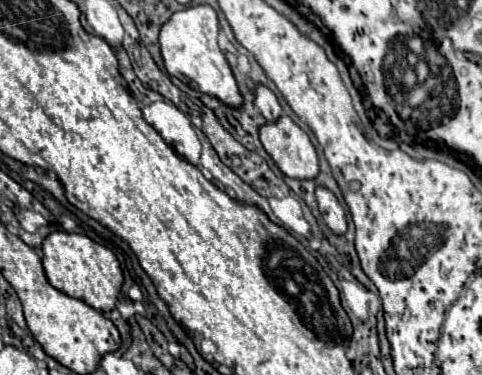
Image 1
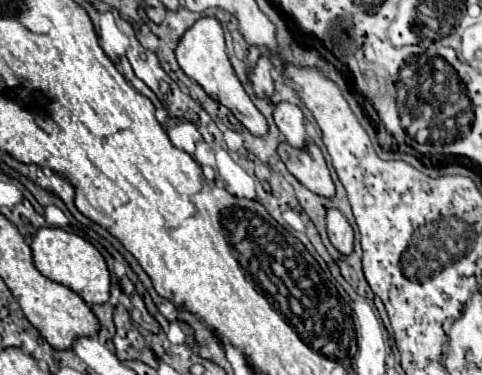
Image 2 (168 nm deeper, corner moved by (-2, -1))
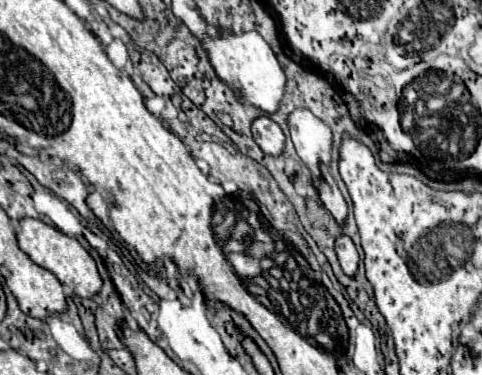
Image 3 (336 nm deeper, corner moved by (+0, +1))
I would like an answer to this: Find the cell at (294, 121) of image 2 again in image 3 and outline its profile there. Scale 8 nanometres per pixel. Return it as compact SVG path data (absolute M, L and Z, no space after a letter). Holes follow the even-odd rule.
M295 109L289 115L291 139L301 161L309 167L315 179L321 179L321 165L331 163L333 133L327 123L309 113L309 109Z

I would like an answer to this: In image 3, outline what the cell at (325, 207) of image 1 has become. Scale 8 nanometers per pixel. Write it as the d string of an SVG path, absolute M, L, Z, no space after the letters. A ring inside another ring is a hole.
M341 235L337 241L335 241L335 251L337 251L337 257L339 257L339 263L341 263L341 269L347 277L355 277L357 273L357 267L359 267L359 253L353 245L353 241L345 235Z

